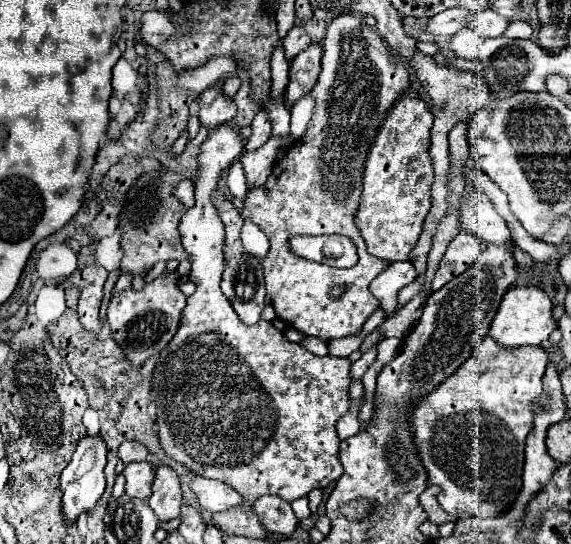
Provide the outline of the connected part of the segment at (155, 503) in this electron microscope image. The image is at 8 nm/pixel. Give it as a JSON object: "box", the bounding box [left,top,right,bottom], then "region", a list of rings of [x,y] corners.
{"box":[148,463,180,521],"region":[[[164,463],[154,465],[154,483],[152,483],[152,495],[148,499],[148,505],[156,513],[160,521],[170,521],[180,517],[180,479],[174,469],[170,469]]]}

